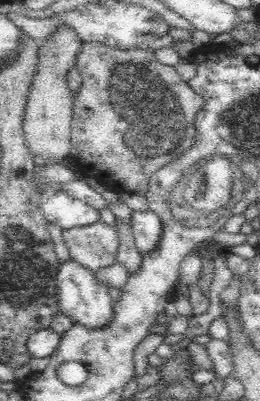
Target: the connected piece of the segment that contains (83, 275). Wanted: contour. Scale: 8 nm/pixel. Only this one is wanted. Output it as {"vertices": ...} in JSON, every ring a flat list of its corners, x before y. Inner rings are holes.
{"vertices":[[72,258,68,261,60,262,60,269,56,275,57,289,56,301,59,305,59,311,64,315,71,317,88,329,102,329,112,321,113,299,104,285,97,281,95,273,85,269]]}

